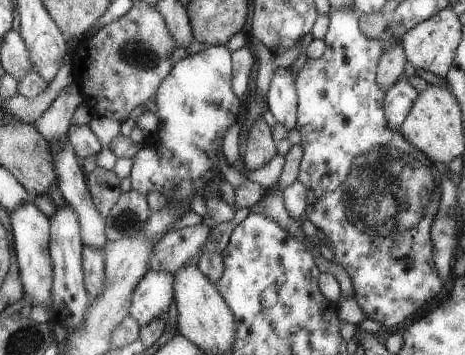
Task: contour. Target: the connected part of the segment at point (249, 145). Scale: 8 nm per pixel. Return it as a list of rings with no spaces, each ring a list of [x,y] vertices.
[[[262,117],[251,122],[246,133],[245,153],[242,158],[243,170],[252,171],[266,164],[276,154],[271,128]]]

